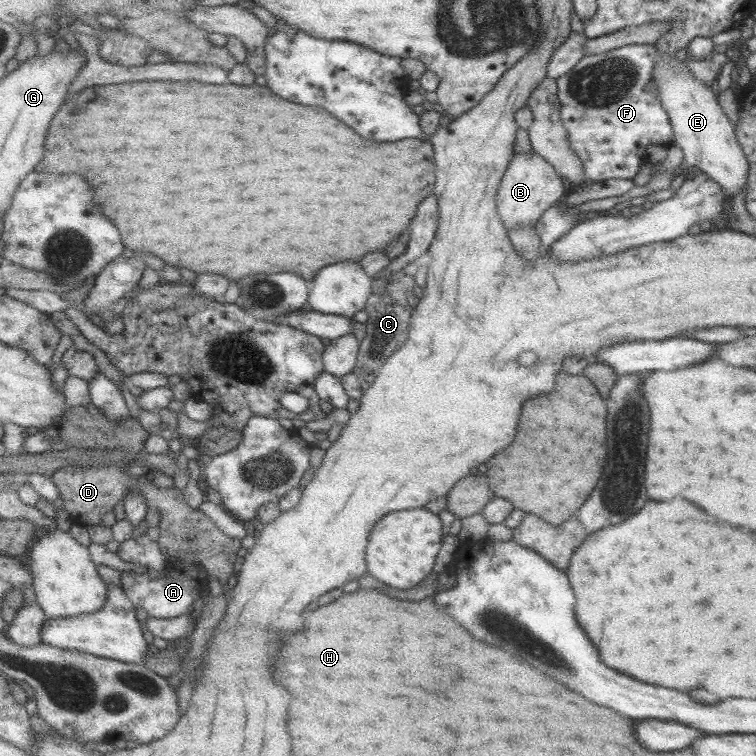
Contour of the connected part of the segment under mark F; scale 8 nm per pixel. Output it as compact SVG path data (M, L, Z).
M627 44L604 54L584 56L555 80L569 146L589 181L632 180L646 161L647 144L671 144L671 125L650 75L657 60L659 54L654 45Z

